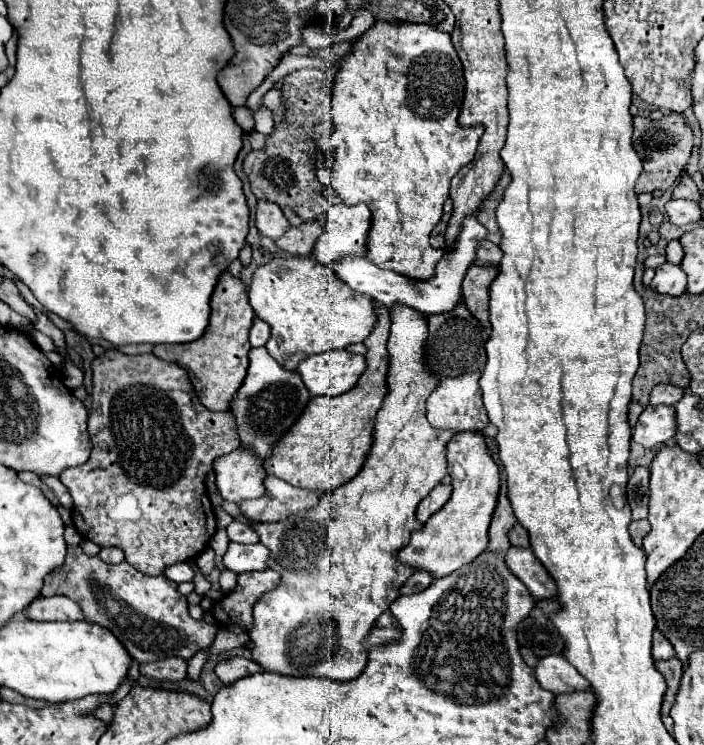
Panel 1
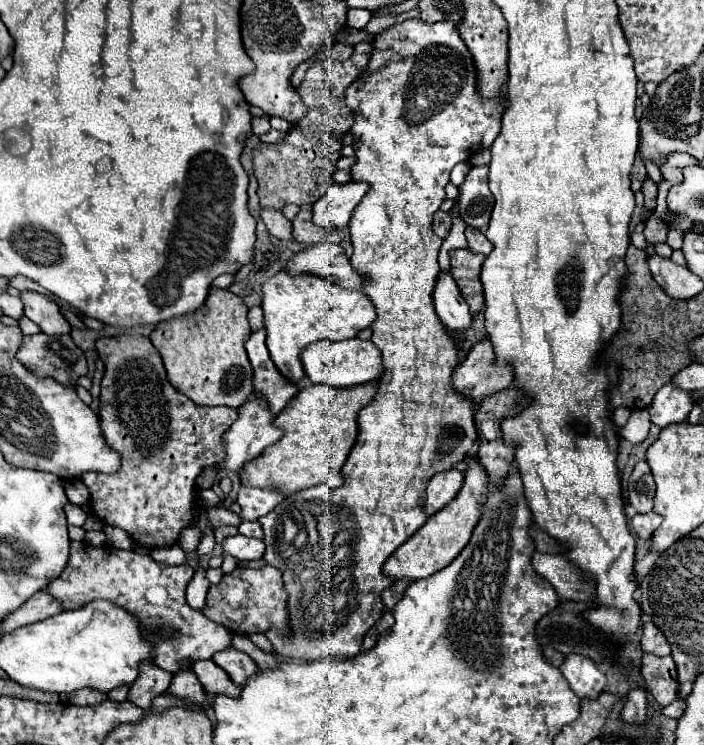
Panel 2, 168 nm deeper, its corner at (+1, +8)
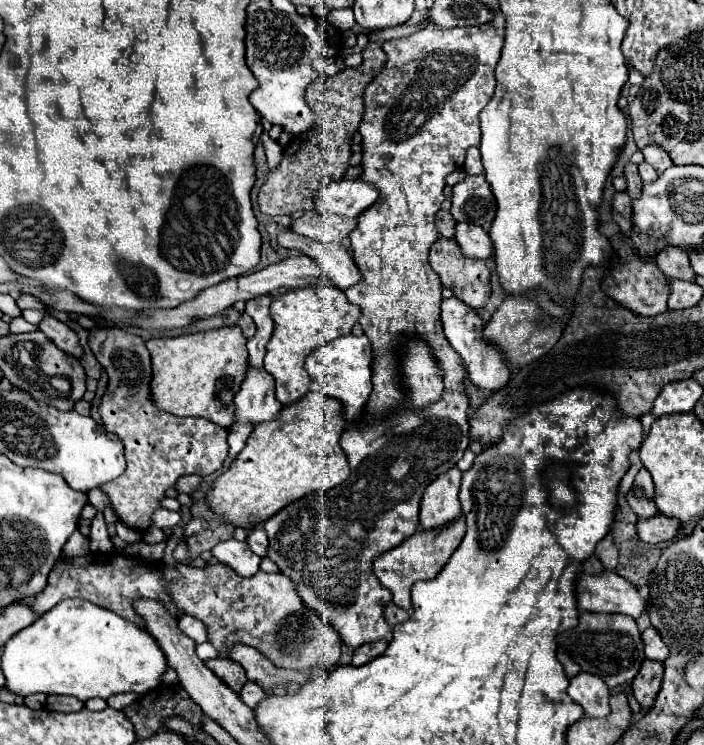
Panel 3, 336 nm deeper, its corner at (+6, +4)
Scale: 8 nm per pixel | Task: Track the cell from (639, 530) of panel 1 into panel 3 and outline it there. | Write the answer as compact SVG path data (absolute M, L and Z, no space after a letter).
M658 514L658 516L646 518L646 520L638 520L636 522L636 532L638 532L638 538L642 542L660 544L660 542L668 542L668 540L676 538L678 522Z

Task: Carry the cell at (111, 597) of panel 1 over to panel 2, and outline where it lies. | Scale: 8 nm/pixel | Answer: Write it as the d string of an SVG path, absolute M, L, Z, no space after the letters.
M71 542L71 556L69 562L65 566L65 570L61 572L59 578L55 578L49 586L47 592L59 600L59 604L65 610L75 610L81 608L85 602L91 602L95 598L103 598L103 600L111 600L123 608L127 608L131 614L135 614L139 618L141 624L141 634L143 638L147 638L153 648L155 648L155 660L157 666L163 670L169 670L171 674L175 674L179 670L179 662L185 658L191 658L191 662L195 660L209 660L213 654L217 654L219 650L227 650L233 646L231 642L231 632L225 630L223 626L217 626L213 620L205 618L201 610L193 610L187 600L185 600L185 588L191 582L195 570L189 564L179 564L179 566L167 566L167 564L159 564L155 562L151 556L141 556L135 554L131 550L119 550L113 546L91 546L87 542Z

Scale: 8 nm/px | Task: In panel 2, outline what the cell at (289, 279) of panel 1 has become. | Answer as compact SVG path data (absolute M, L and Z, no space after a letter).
M283 270L263 284L263 302L267 348L277 370L293 384L301 384L305 370L301 352L317 340L347 340L355 338L359 330L371 326L375 320L375 306L361 294L361 290L343 290L319 276L289 276Z

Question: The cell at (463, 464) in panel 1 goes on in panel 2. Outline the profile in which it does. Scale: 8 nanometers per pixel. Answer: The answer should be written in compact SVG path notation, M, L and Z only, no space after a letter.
M467 456L469 462L469 470L465 472L465 484L461 488L461 492L457 494L457 498L445 506L441 512L437 512L435 516L431 516L421 530L417 530L417 534L413 534L409 538L409 542L401 544L395 554L391 554L391 558L385 562L383 566L383 574L391 576L395 580L399 578L409 578L409 580L419 580L419 578L429 578L431 574L443 570L469 542L471 532L479 520L479 502L485 498L487 492L487 474L481 468L481 464Z

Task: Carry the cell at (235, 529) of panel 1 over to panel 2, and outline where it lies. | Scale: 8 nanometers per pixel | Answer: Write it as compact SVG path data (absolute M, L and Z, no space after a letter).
M255 520L255 522L243 522L241 526L239 526L239 532L243 534L243 536L253 536L253 538L263 538L263 528L261 528L261 524Z

